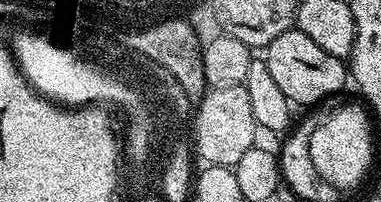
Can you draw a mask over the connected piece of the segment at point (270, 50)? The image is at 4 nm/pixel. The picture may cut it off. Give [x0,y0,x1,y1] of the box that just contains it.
[266,28,350,107]

